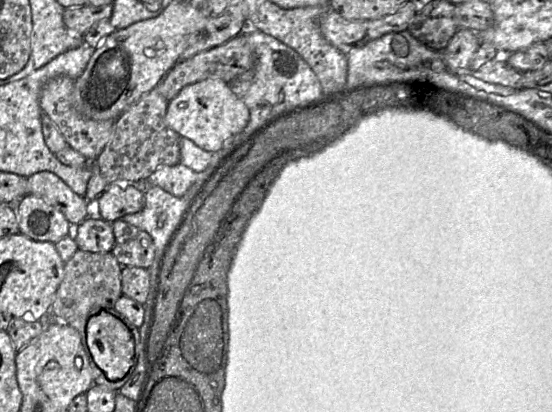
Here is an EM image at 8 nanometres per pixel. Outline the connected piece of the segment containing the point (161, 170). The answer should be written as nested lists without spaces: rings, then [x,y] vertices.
[[[178,164],[159,167],[148,180],[150,185],[158,186],[174,196],[181,197],[196,182],[197,174],[194,170]]]

